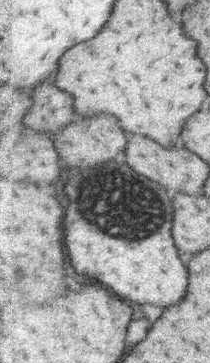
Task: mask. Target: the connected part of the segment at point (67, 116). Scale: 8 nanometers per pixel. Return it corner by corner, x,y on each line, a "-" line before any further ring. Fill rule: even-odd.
52,80
40,84
31,94
36,94
35,105
25,118
25,127
38,132
54,132
55,136
64,126
80,119
74,108
75,98
54,86

